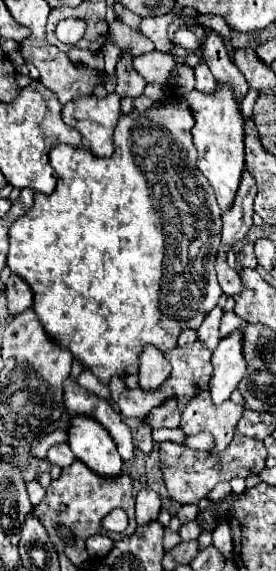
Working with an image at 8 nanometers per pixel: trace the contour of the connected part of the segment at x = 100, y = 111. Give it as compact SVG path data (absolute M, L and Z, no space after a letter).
M110 93L104 99L96 95L76 99L74 103L64 105L62 119L84 137L84 145L96 157L110 157L114 153L112 135L120 119L118 95Z

